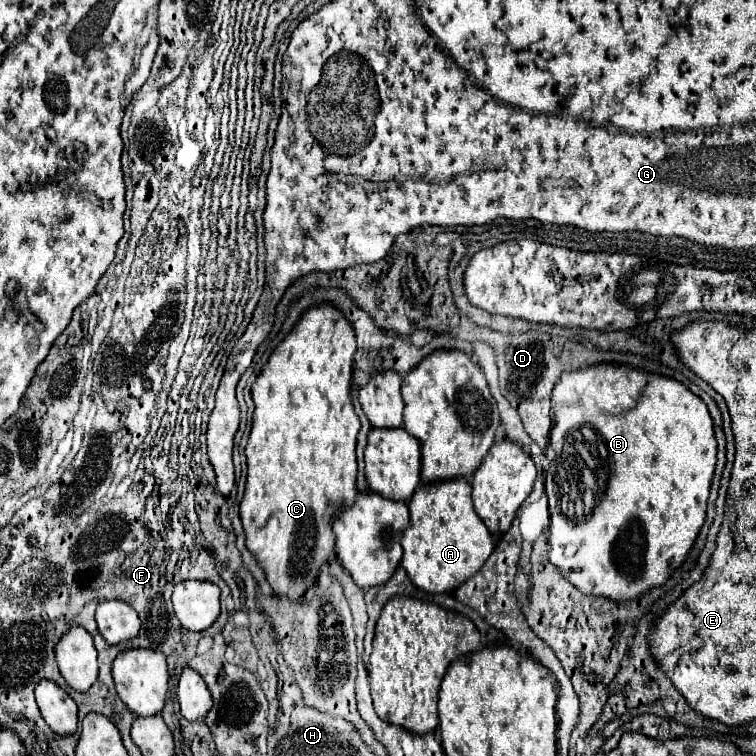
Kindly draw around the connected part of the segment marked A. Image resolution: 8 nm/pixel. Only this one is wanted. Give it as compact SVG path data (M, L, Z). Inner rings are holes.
M445 480L419 486L409 502L409 512L411 522L401 538L401 566L409 580L427 594L443 594L459 588L481 570L495 548L491 532L473 510L471 484L467 480Z

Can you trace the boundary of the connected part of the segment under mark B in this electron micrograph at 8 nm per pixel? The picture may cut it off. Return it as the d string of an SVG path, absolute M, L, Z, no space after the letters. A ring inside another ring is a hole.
M597 364L583 370L563 372L559 384L553 388L551 394L551 410L555 424L551 428L549 446L545 450L545 456L549 460L549 466L545 470L545 492L549 496L549 516L551 516L549 562L557 568L557 572L565 580L569 580L581 594L587 596L605 596L609 600L629 602L643 596L651 588L663 586L671 578L673 570L687 560L707 516L707 498L715 470L717 442L713 432L713 420L707 412L705 402L673 378L647 374L641 370L633 370L629 366Z

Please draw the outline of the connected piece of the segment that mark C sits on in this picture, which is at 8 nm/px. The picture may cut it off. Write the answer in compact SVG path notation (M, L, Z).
M321 304L309 308L289 336L275 348L269 362L253 384L253 426L247 440L247 484L239 504L239 516L245 532L245 546L253 552L257 564L265 570L271 594L299 602L317 582L323 564L335 552L335 534L331 530L333 516L353 506L357 500L357 462L355 440L359 418L351 404L351 374L355 348L353 328L345 316Z

